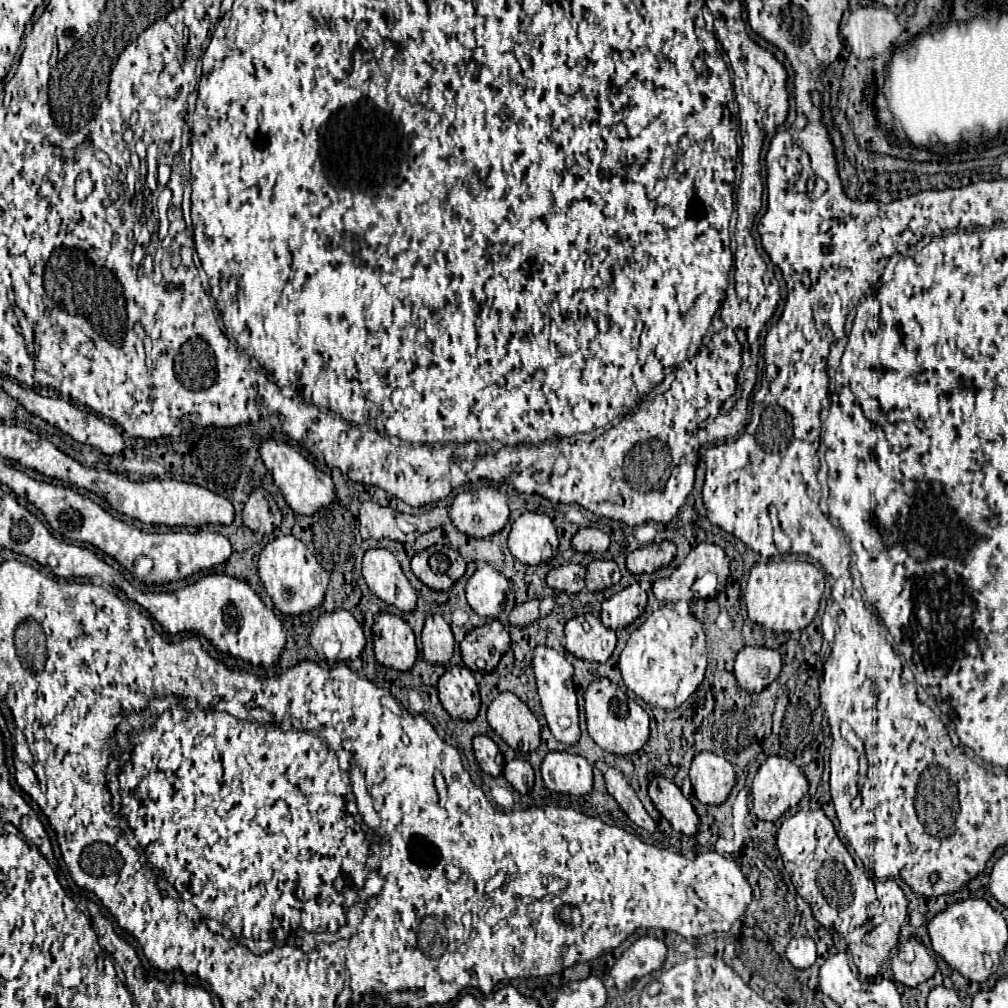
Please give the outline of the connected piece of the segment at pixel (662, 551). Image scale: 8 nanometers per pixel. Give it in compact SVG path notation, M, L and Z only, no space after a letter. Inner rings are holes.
M673 541L651 543L651 545L641 547L641 549L627 555L627 569L633 575L653 573L653 571L669 565L673 557L675 557L675 543Z

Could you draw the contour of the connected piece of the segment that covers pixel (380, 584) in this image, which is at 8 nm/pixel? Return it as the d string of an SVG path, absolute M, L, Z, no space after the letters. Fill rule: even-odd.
M367 549L365 551L365 555L363 555L363 579L369 585L369 589L373 591L373 595L377 595L381 601L395 605L399 611L413 611L415 609L415 601L417 601L415 589L411 587L411 583L403 575L397 557L389 549Z

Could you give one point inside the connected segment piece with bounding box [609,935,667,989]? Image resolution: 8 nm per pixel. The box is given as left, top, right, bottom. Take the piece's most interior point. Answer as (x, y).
(647, 954)

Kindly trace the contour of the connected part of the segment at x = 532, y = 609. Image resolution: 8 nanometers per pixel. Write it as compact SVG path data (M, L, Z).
M539 599L525 601L523 605L513 607L513 611L509 613L511 625L519 625L519 627L525 627L525 625L533 623L535 619L539 619Z

